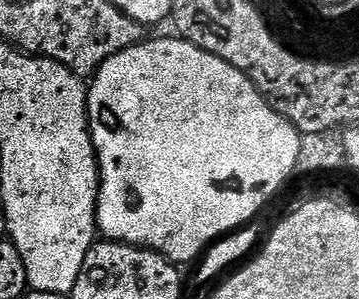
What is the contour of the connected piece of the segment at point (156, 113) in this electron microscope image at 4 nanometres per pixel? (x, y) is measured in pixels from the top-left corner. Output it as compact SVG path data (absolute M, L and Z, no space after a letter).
M180 36L173 38L153 38L127 48L111 60L107 60L88 83L89 92L89 131L95 144L97 166L101 169L101 187L97 197L97 228L102 239L110 242L125 242L127 245L145 247L168 258L174 264L200 259L205 251L219 238L240 230L246 222L252 222L257 214L277 193L281 185L294 176L300 156L302 133L296 130L287 119L269 106L269 102L251 84L243 72L231 64L203 52L195 44Z

